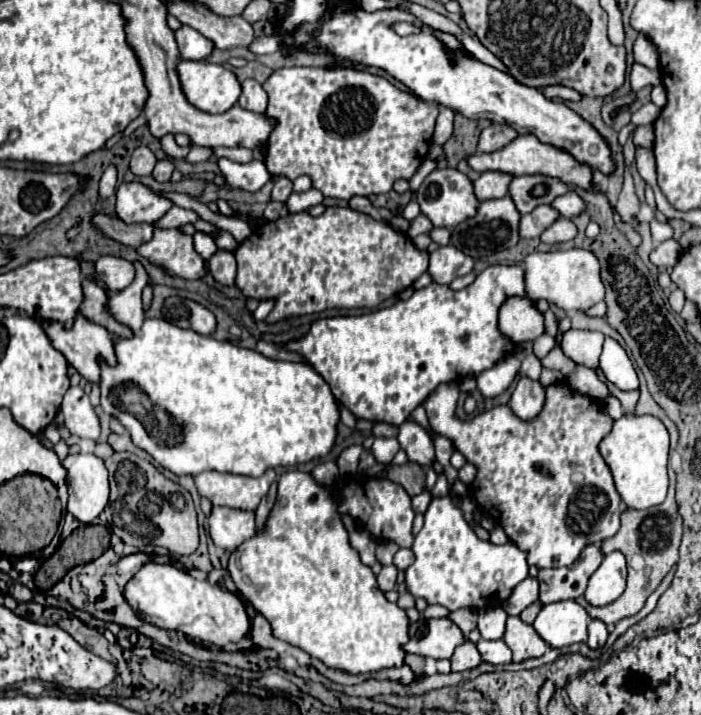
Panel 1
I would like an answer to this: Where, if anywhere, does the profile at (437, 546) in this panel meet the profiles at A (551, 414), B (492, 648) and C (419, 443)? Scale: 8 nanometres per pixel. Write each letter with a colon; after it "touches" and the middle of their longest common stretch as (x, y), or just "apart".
A: touches (522, 550)
B: apart
C: apart

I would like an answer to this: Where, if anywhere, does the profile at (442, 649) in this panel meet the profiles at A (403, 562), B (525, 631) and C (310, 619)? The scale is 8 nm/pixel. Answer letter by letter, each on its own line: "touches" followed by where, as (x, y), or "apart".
A: apart
B: apart
C: touches (408, 639)

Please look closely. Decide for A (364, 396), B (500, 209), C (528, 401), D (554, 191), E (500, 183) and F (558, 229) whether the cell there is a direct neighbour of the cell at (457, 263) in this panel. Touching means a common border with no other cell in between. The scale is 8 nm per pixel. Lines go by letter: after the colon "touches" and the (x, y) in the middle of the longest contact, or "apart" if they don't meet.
A: touches (440, 283)
B: touches (462, 251)
C: apart
D: apart
E: apart
F: apart

